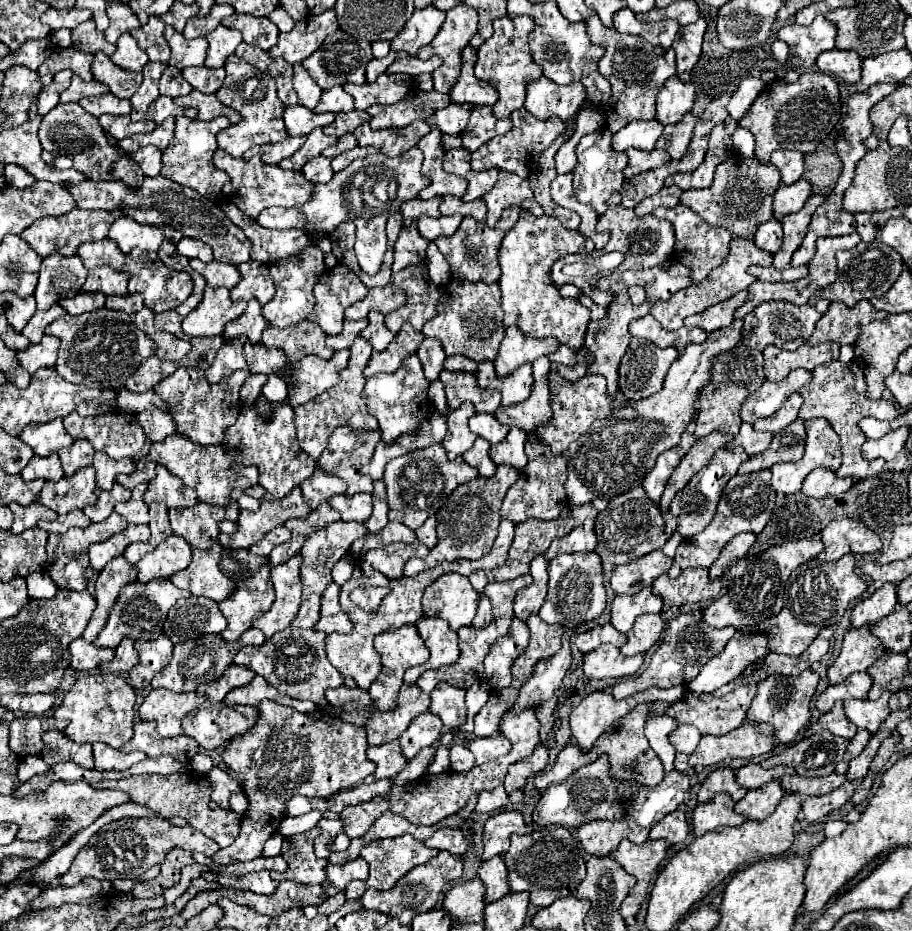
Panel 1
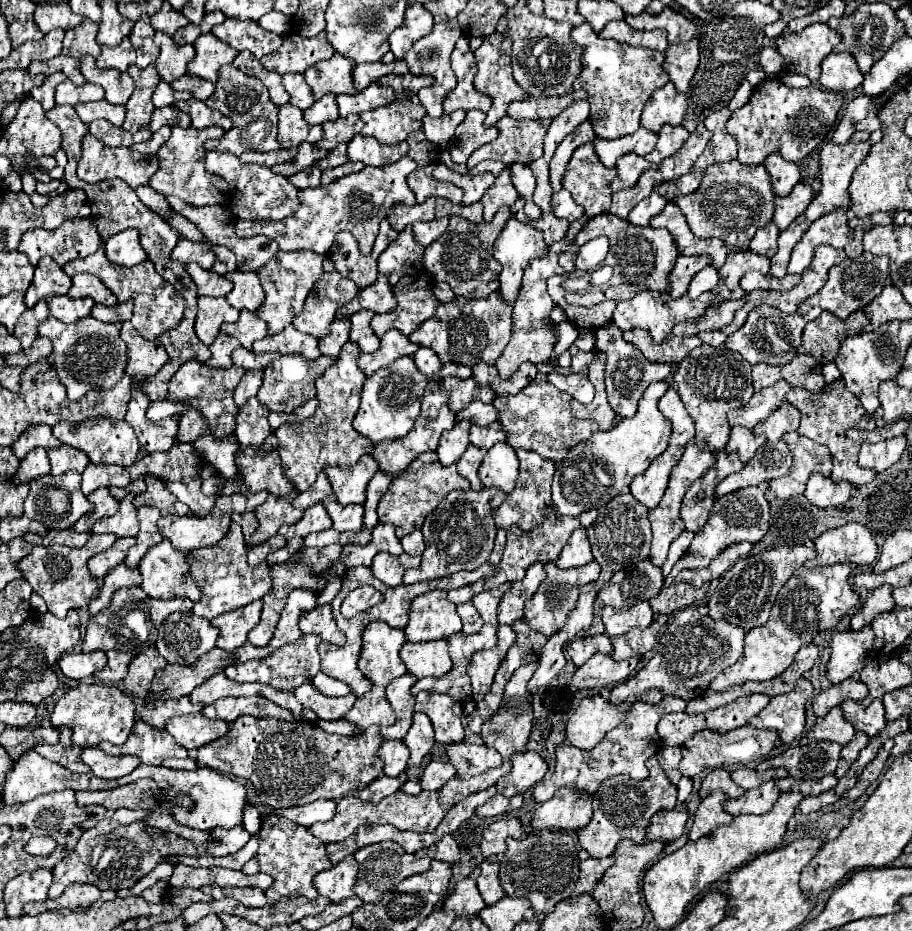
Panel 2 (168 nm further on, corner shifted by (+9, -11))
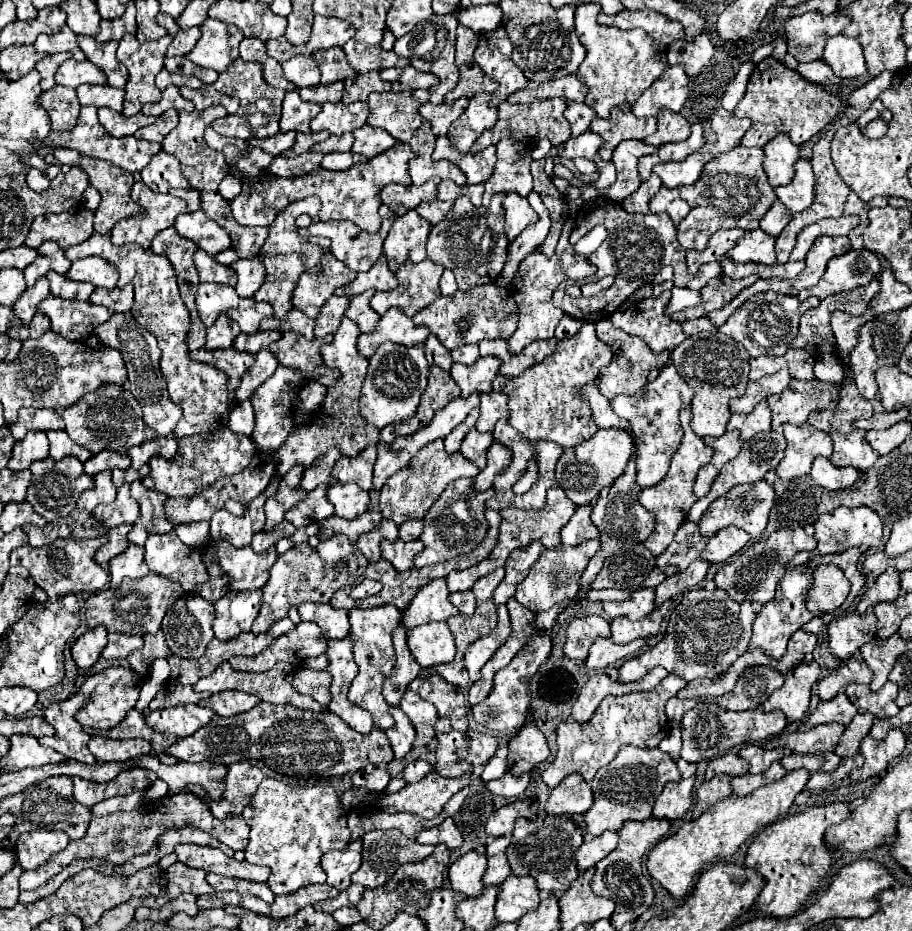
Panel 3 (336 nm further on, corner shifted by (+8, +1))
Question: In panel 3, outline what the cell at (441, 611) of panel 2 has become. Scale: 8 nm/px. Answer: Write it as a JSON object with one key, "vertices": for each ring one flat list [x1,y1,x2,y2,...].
{"vertices":[[433,580,429,586,423,586,413,602,403,612,403,622,407,628,415,628,427,622,441,622,449,616,459,614,459,610,449,602,449,590,445,580]]}

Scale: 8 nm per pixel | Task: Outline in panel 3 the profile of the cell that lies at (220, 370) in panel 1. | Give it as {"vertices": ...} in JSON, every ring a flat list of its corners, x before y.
{"vertices":[[221,314,213,326,207,328,207,350,217,350,217,348,229,348,239,334,239,326,235,320,231,320,227,314]]}

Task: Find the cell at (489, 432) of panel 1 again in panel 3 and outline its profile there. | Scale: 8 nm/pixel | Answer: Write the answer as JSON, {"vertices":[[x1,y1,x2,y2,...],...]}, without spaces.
{"vertices":[[483,392,479,398,481,398,481,416,477,420,477,430,479,432,493,432,495,422,499,418,507,418,507,414,509,414,505,394]]}

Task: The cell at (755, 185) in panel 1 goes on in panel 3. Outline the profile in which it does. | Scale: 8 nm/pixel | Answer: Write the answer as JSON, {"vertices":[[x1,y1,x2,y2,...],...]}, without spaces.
{"vertices":[[735,146,731,152,715,156,703,168,701,178,691,186,681,186,681,198,691,206,691,212,677,226,677,240,685,250,703,252,709,238,721,228,753,230,759,226,761,216,769,210,769,204,777,198,765,172,763,172,763,148]]}

